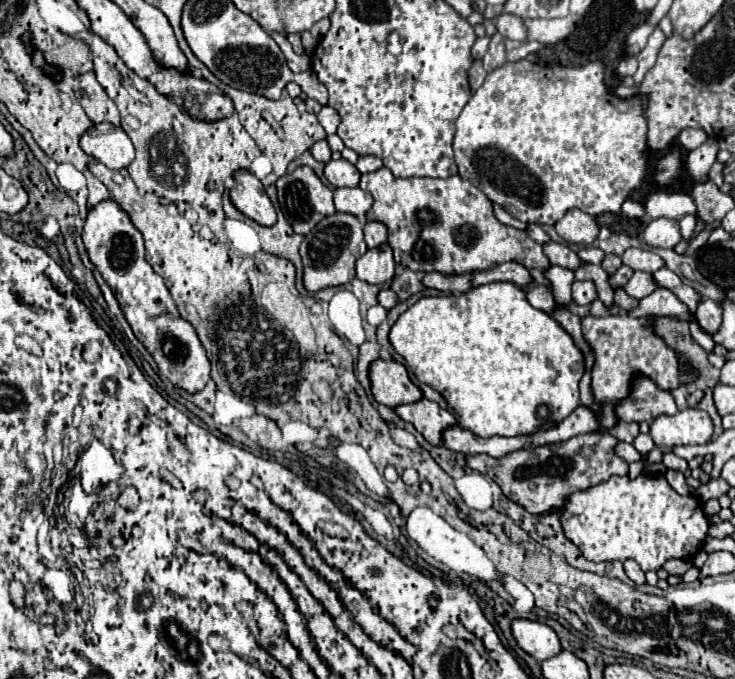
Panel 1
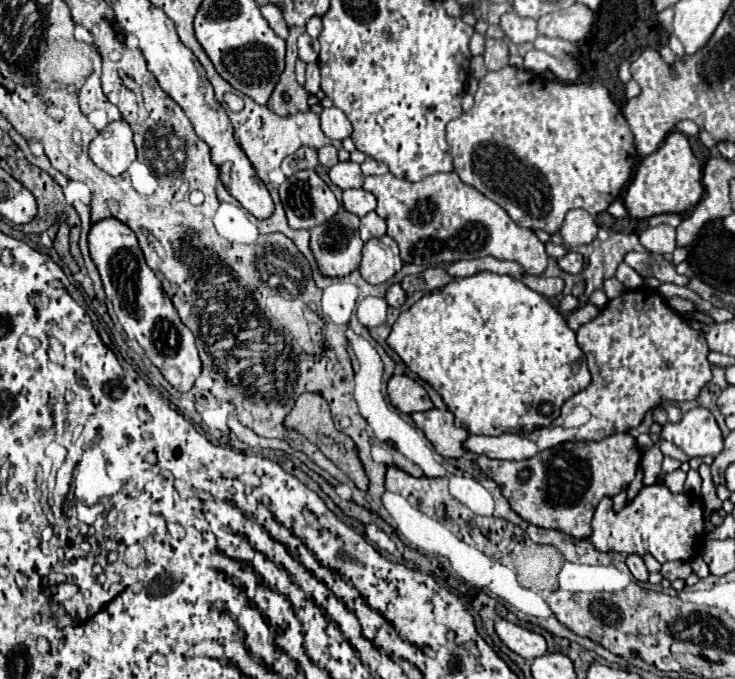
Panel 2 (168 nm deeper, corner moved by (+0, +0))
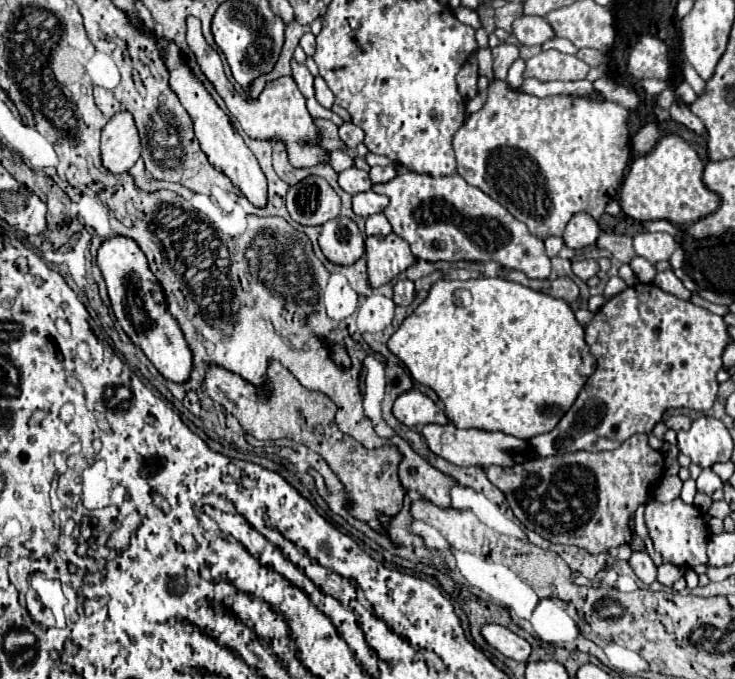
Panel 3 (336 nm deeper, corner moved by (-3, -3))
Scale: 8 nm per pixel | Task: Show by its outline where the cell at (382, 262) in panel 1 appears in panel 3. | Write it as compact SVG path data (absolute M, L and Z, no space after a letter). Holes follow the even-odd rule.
M395 233L373 235L365 241L365 259L371 287L385 285L415 263L409 243Z

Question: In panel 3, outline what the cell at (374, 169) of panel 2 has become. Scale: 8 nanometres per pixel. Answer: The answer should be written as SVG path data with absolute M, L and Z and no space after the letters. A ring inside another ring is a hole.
M371 167L371 181L373 181L373 185L377 185L377 183L387 183L387 181L391 181L395 175L397 175L397 171L395 171L395 167Z

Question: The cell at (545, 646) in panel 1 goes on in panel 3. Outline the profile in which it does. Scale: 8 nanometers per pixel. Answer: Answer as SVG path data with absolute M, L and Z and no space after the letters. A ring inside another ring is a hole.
M495 623L493 625L483 625L481 635L491 647L495 647L501 655L505 655L509 659L527 661L527 657L531 653L531 645L523 637L515 635L513 631L509 631L503 625L495 625Z

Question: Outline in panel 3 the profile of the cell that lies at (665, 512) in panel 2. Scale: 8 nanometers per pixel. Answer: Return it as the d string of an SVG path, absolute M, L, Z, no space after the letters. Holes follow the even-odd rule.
M651 499L651 503L645 507L645 523L653 539L655 551L659 551L663 557L663 563L671 563L683 569L691 569L695 565L707 563L705 549L707 549L709 533L703 513L695 505L685 505L681 499L675 499L671 503L659 503Z

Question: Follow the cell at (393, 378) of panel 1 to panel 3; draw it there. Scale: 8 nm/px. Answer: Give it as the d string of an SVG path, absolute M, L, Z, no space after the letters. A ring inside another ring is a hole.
M411 389L403 395L393 405L393 415L407 427L423 427L429 423L435 425L447 425L449 419L445 417L443 409L439 409L427 395L423 395L417 389Z

